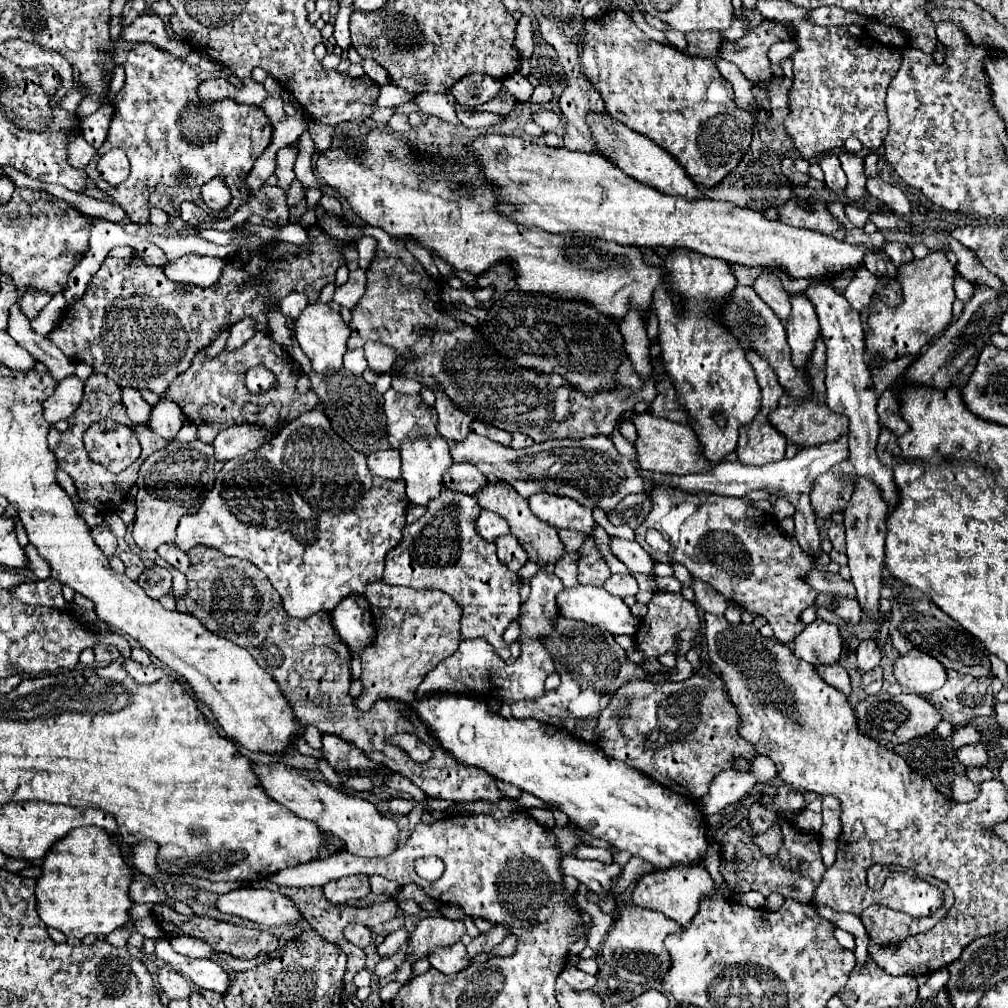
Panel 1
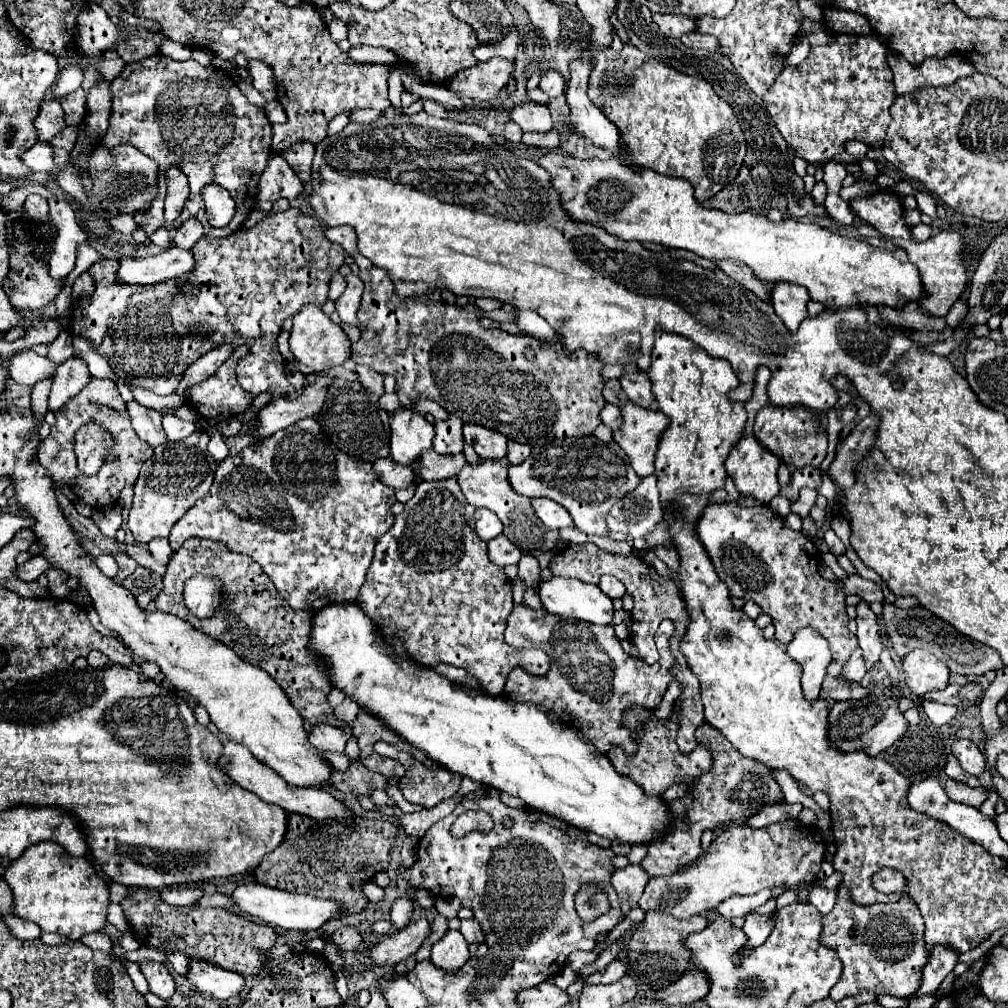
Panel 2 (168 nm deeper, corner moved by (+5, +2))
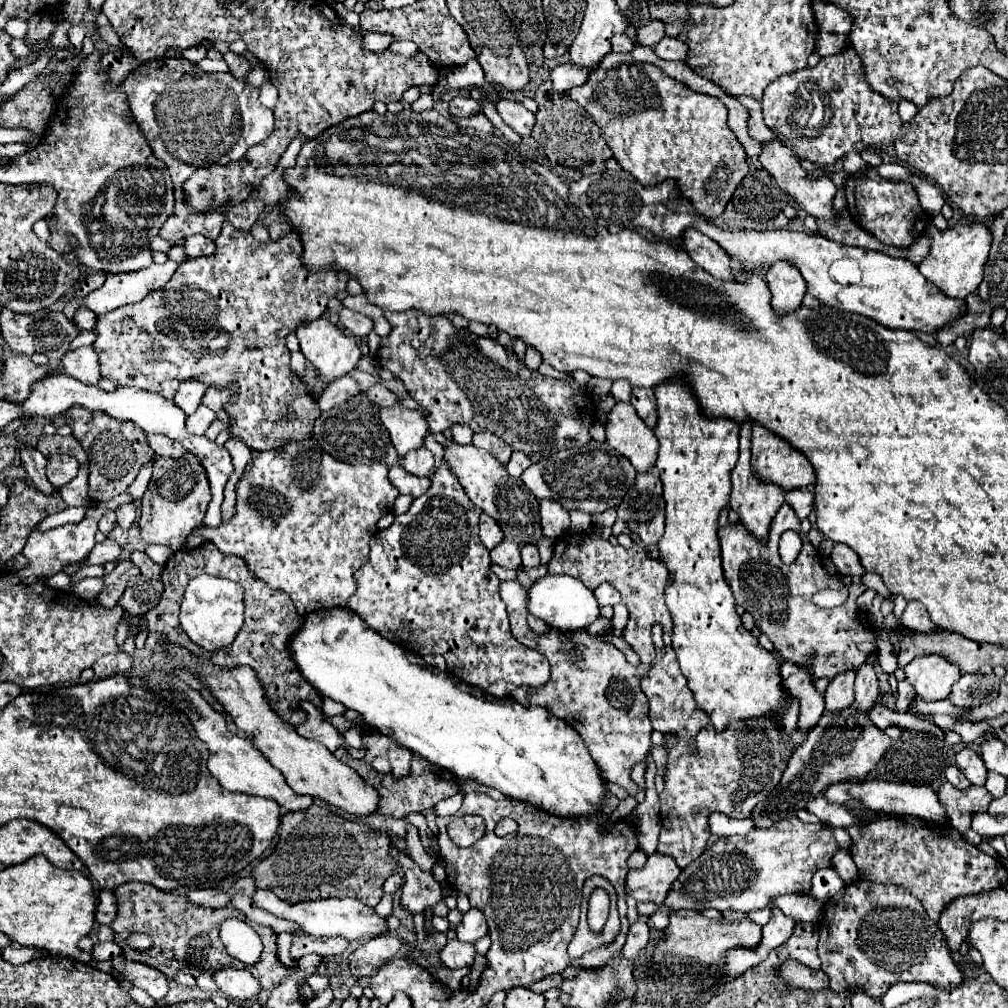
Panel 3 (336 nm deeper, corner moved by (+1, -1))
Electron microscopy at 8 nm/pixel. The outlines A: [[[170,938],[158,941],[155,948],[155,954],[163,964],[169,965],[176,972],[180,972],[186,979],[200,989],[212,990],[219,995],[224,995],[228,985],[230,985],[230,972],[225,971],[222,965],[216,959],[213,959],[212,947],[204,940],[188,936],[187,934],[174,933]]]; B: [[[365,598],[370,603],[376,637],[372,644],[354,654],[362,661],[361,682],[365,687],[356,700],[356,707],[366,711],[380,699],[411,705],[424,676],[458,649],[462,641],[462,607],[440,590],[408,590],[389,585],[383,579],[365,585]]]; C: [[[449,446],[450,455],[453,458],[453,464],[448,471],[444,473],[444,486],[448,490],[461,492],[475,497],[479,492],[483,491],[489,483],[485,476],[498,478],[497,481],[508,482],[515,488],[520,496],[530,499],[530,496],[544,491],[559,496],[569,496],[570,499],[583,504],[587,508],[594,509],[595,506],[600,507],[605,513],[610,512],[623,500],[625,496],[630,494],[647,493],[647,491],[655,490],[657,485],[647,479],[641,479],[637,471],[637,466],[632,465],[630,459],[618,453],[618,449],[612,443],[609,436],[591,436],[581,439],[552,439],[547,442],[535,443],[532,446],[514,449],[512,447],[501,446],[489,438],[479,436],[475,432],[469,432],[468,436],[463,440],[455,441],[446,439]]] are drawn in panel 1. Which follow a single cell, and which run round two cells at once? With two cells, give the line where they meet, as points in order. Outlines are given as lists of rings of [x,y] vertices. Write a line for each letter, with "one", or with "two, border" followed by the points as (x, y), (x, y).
A: two, border (169, 938), (169, 944), (177, 953), (193, 958), (211, 958)
B: one
C: two, border (453, 463), (469, 462), (485, 475)

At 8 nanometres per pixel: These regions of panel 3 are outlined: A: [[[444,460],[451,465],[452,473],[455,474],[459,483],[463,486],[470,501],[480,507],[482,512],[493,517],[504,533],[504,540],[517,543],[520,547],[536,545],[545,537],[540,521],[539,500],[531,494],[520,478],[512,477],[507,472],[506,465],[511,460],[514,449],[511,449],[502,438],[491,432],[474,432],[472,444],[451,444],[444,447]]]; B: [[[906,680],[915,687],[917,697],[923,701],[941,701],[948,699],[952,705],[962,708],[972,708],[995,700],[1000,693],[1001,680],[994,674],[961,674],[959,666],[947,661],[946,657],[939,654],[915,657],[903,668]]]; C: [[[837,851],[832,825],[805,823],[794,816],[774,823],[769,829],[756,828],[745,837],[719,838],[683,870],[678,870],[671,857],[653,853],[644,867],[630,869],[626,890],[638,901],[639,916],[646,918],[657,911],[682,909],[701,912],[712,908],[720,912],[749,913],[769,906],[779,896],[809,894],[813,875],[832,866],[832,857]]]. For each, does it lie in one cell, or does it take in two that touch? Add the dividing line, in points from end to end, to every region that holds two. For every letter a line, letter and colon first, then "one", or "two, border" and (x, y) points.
A: two, border (471, 444), (486, 450), (505, 466)
B: two, border (962, 674), (952, 685), (948, 697)
C: two, border (681, 870), (671, 883), (661, 903), (651, 901), (638, 902)

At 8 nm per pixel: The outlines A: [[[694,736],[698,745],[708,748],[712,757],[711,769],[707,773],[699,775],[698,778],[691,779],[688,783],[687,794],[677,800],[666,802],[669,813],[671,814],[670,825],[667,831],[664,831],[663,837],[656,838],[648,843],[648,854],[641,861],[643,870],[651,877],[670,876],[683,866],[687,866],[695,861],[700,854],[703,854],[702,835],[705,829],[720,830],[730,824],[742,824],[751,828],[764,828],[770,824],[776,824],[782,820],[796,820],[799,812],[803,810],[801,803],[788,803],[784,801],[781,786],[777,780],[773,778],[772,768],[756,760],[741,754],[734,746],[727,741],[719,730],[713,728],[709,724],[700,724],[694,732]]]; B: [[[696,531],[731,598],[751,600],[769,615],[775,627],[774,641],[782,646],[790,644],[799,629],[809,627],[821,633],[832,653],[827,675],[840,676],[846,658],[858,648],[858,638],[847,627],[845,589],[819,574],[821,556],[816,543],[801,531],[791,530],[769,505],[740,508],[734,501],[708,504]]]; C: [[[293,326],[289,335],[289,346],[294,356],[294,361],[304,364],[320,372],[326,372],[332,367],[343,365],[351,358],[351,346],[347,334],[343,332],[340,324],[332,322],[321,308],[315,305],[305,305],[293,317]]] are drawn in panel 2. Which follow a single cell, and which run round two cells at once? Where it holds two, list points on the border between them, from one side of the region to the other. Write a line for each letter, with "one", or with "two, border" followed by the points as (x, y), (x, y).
A: two, border (783, 801), (765, 806), (743, 822)
B: one
C: one

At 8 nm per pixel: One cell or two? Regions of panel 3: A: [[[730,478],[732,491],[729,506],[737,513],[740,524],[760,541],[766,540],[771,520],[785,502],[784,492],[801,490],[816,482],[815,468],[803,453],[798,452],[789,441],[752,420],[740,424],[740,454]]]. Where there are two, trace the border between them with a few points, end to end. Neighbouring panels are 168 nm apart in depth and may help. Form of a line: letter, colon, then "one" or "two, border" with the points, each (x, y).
A: two, border (752, 422), (750, 444), (751, 471), (762, 482), (774, 483), (783, 492)

